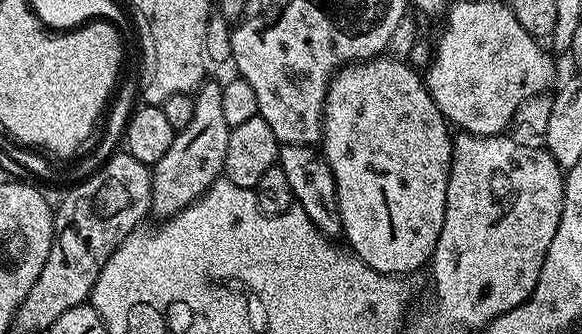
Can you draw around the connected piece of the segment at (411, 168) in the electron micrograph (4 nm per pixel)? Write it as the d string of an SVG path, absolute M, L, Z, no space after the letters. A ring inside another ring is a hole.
M380 55L372 57L369 61L345 65L332 77L331 86L327 88L327 99L323 103L321 152L332 169L333 179L336 180L342 234L344 236L347 235L348 241L346 244L349 246L350 252L354 253L356 257L361 258L369 267L373 267L373 271L392 275L407 275L403 273L415 273L422 265L424 268L430 262L431 256L433 256L437 247L437 239L441 235L443 224L445 223L447 184L449 183L449 171L451 170L452 140L453 133L449 128L449 122L431 97L431 92L427 90L426 80L421 76L420 70L412 68L406 60L390 55Z

